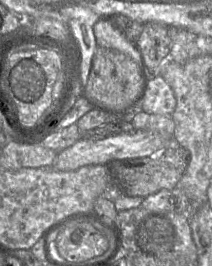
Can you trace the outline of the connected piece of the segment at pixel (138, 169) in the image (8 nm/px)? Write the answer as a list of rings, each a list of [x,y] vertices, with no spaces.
[[[169,144],[156,155],[143,158],[118,159],[107,164],[113,180],[121,194],[130,197],[147,197],[160,190],[173,189],[178,186],[187,165],[189,152],[177,144]]]

